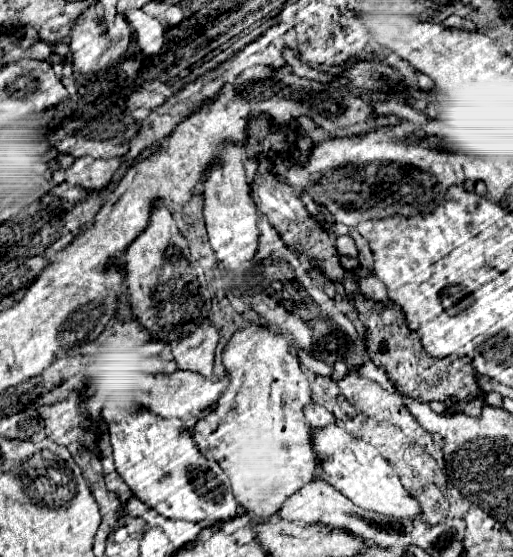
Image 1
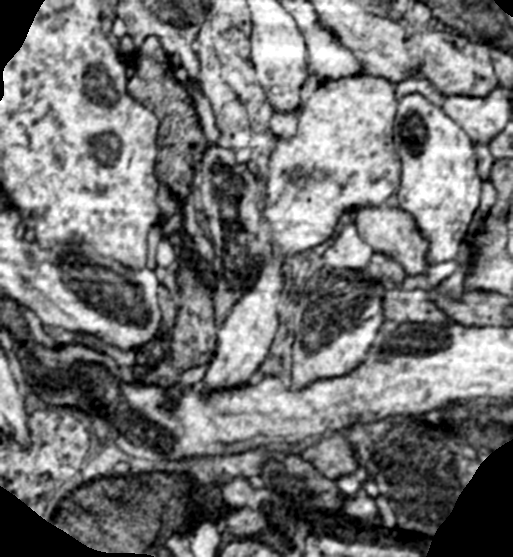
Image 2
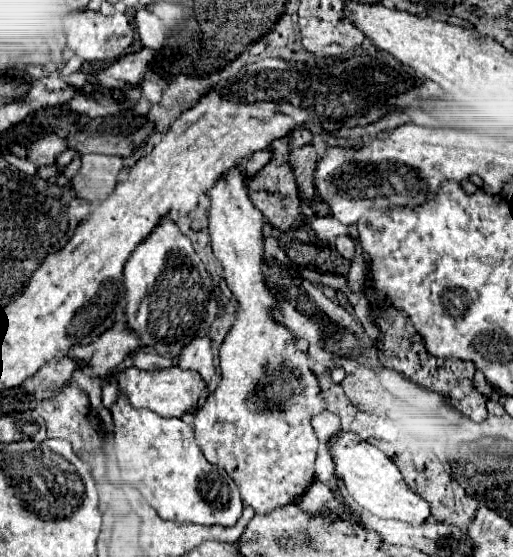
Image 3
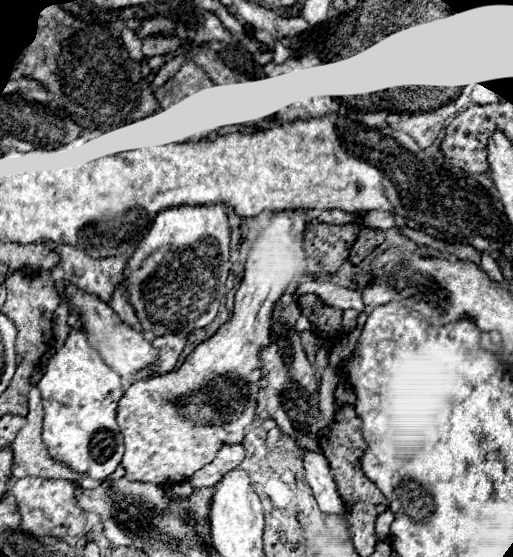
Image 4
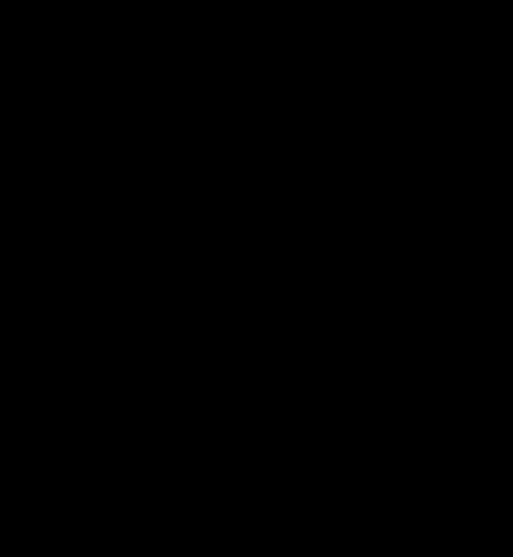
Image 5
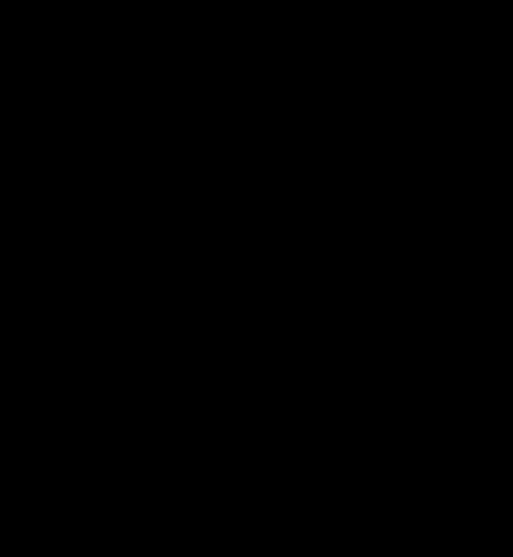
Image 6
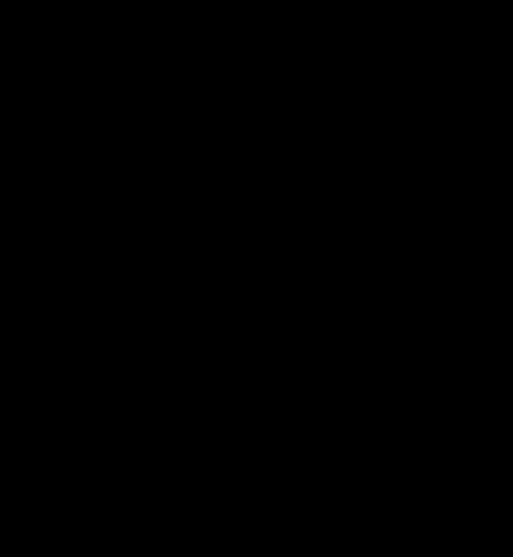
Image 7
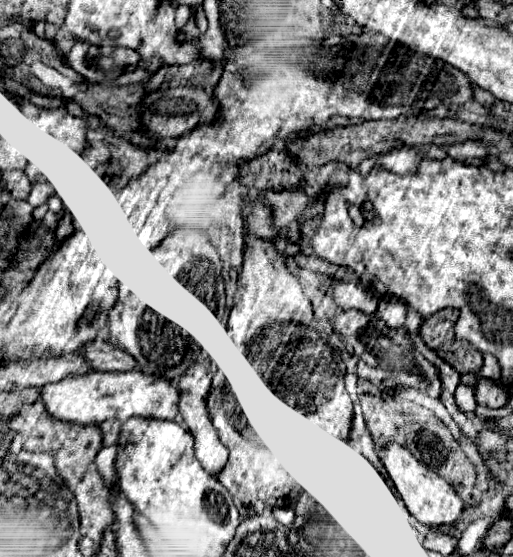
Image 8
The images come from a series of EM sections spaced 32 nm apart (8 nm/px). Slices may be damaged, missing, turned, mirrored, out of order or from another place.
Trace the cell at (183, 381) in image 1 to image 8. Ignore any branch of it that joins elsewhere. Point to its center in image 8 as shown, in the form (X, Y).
(93, 398)

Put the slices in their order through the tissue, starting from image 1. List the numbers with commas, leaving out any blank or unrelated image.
1, 2, 3, 4, 8

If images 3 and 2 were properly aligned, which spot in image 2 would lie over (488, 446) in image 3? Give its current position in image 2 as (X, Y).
(161, 9)

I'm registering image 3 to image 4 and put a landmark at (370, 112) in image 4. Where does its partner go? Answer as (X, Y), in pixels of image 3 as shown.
(234, 61)

